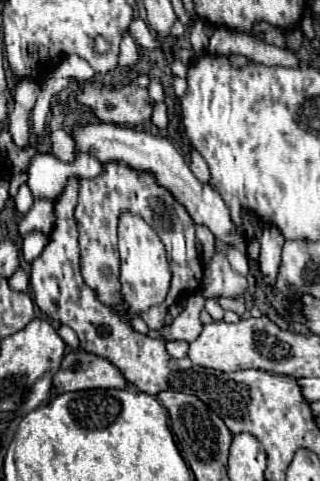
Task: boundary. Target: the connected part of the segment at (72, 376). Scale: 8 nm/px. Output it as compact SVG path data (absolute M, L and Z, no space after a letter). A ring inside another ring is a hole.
M72 350L54 374L54 388L58 394L90 388L126 388L126 380L106 358L86 350Z

